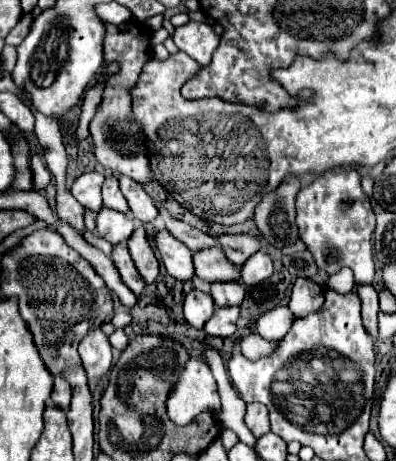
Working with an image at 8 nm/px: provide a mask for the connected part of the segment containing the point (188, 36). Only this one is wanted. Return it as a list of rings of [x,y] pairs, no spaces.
[[[189,21],[187,25],[177,27],[173,33],[173,41],[183,53],[195,59],[201,67],[211,63],[211,55],[219,45],[219,37],[215,35],[213,27],[201,21]]]

